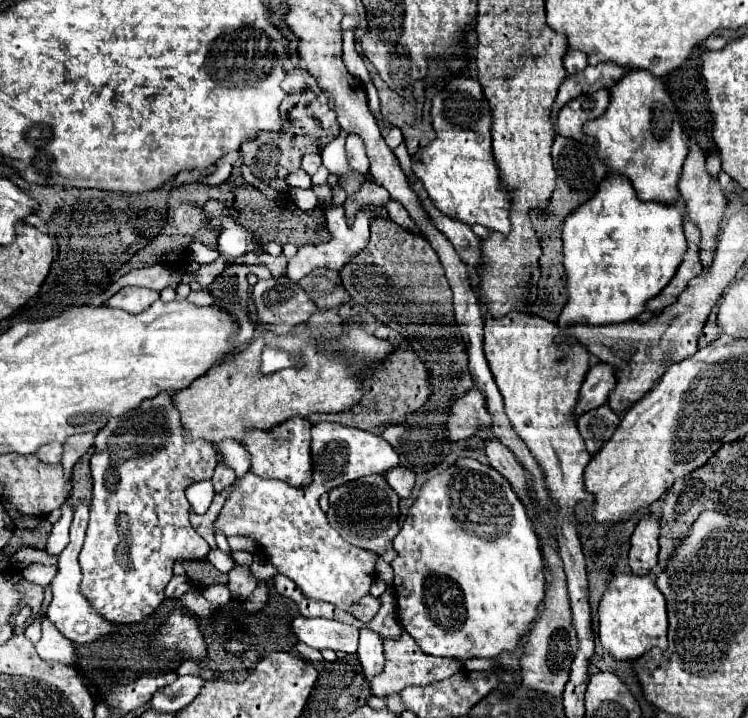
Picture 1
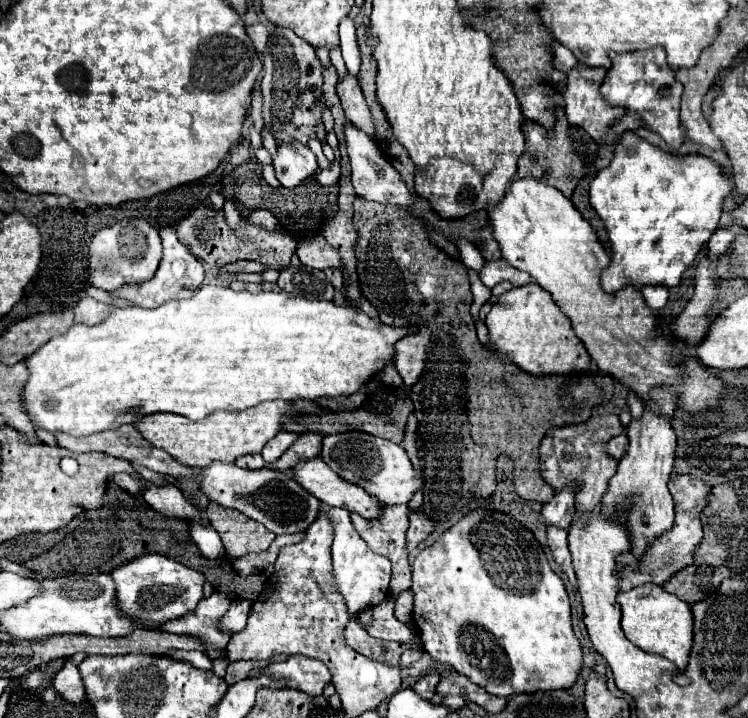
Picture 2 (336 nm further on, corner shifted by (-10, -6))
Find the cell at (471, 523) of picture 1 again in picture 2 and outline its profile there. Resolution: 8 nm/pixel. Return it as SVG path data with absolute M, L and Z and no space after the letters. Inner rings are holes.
M476 508L468 512L462 520L458 520L452 528L448 528L440 538L424 548L414 560L412 560L412 588L414 592L414 612L412 612L412 622L420 634L422 648L430 654L434 662L448 664L456 672L468 676L474 684L486 688L490 694L496 696L510 696L510 694L522 694L522 692L536 692L536 690L558 690L558 688L570 688L580 672L582 666L582 650L580 642L572 632L572 622L570 622L570 600L566 594L566 588L562 584L562 578L550 568L546 554L534 534L522 526L514 516L498 510L488 510L488 508Z

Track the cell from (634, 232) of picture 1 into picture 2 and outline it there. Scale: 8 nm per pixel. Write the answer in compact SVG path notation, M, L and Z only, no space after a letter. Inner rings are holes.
M624 132L612 162L590 182L590 204L604 222L612 246L612 262L604 268L600 280L602 288L608 294L616 294L626 286L678 286L686 268L694 262L702 246L718 228L722 202L730 192L730 180L710 158L700 154L674 156L648 144L632 132Z

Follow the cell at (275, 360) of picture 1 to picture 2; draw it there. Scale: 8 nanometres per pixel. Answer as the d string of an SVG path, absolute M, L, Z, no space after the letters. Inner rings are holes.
M200 286L192 298L188 300L170 300L164 302L158 308L140 308L140 306L130 306L130 308L112 308L112 312L94 326L88 324L74 324L66 334L54 336L48 340L44 346L40 346L34 354L24 358L24 364L28 368L28 380L22 384L22 402L28 418L34 422L34 426L52 432L52 434L72 434L72 436L88 436L94 432L104 432L104 430L116 430L122 424L136 424L140 418L154 414L154 412L172 412L172 414L182 414L190 420L202 420L208 414L216 410L246 410L252 408L260 402L268 400L316 400L322 396L350 396L354 394L360 384L364 384L368 378L374 376L376 370L382 370L386 362L392 362L394 356L394 344L402 336L412 334L406 328L392 328L382 324L380 320L368 318L360 308L350 308L350 306L336 306L334 302L326 300L308 300L302 296L290 296L286 292L260 292L260 294L250 294L250 292L234 292L226 286Z

